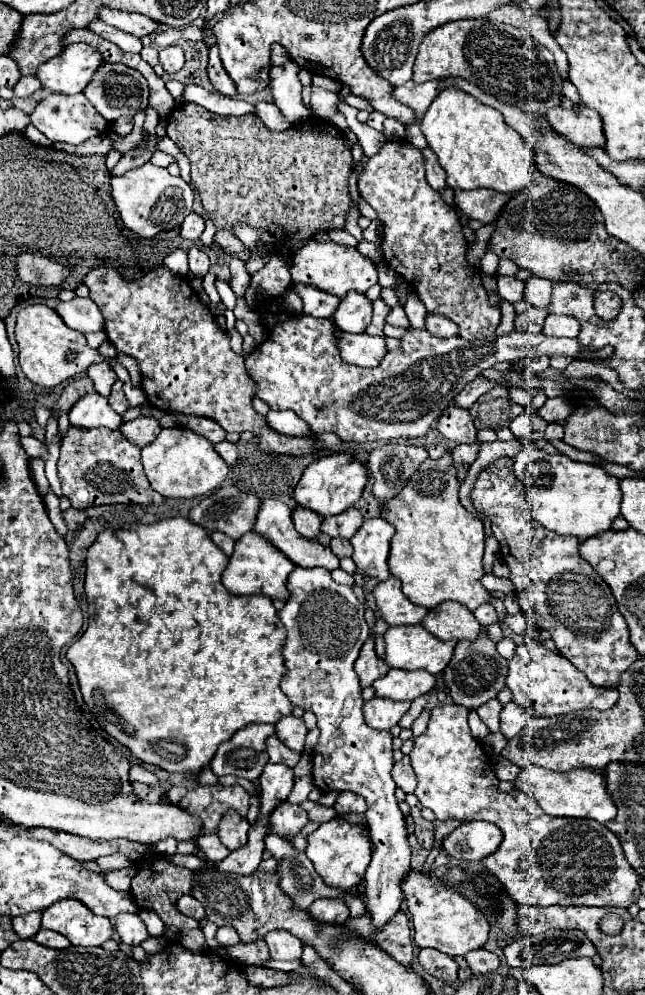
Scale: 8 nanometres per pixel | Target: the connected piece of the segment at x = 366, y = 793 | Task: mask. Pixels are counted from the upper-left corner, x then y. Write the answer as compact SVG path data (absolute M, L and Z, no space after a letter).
M298 566L288 576L286 588L290 590L290 600L286 602L286 606L282 608L282 612L278 616L280 616L286 632L288 632L288 638L282 646L282 656L286 660L288 672L282 676L280 690L288 696L288 700L294 706L298 706L302 710L310 710L318 718L320 738L318 738L318 744L314 746L314 752L312 752L314 784L324 794L330 792L330 790L352 790L352 792L360 794L368 804L366 822L368 822L370 836L372 836L372 842L374 842L374 854L372 854L372 862L370 862L370 866L366 870L366 876L364 876L364 882L366 882L364 904L366 904L366 910L372 914L374 926L378 928L378 926L386 924L388 920L392 920L392 916L400 908L402 880L406 878L406 872L412 870L412 866L410 866L412 850L410 850L410 844L406 840L404 814L400 812L398 802L394 798L396 784L390 776L390 770L394 766L392 734L388 730L368 728L364 718L362 718L364 700L360 696L362 688L360 688L358 676L354 672L354 662L358 658L358 652L360 652L362 644L370 636L370 628L364 620L364 606L358 600L358 596L352 592L350 586L336 584L326 568L300 568Z

